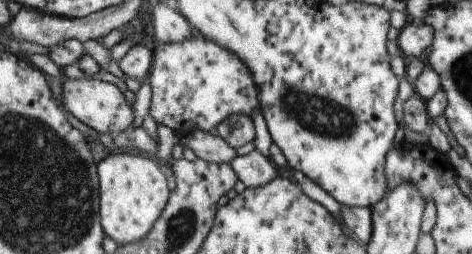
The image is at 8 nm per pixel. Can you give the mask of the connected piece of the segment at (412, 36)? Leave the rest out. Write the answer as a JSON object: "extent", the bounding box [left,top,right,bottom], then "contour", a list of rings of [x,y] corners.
{"extent":[397,22,433,60],"contour":[[[421,22],[420,25],[416,25],[416,23],[408,23],[404,24],[402,29],[399,30],[397,35],[397,47],[401,55],[409,60],[411,58],[423,58],[423,53],[428,47],[430,47],[433,38],[433,29],[426,25],[424,22]]]}

